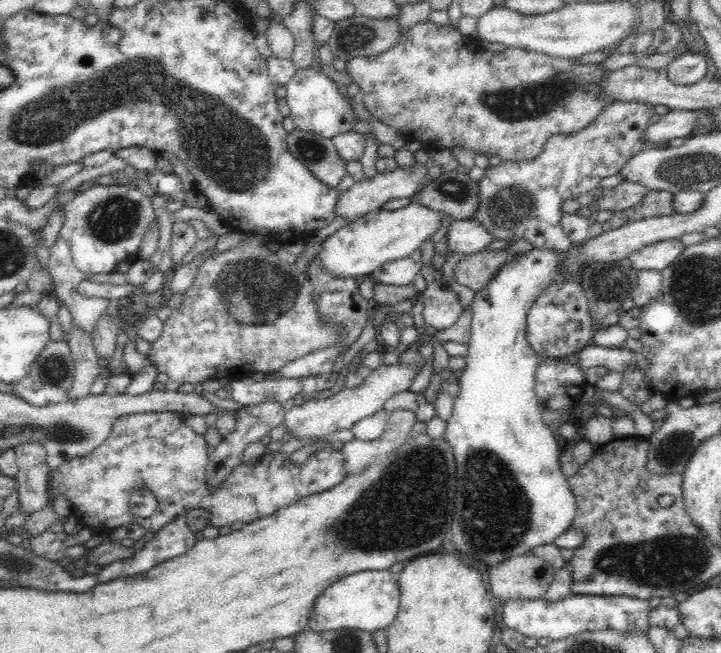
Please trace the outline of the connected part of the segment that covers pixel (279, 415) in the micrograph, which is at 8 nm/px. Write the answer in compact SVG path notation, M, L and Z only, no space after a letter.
M274 401L243 406L238 411L239 419L236 421L235 431L223 439L222 443L216 446L213 451L208 452L205 468L205 479L208 489L216 489L217 486L226 481L227 476L232 474L237 466L242 463L242 453L244 453L246 447L251 443L259 441L262 436L268 435L270 430L276 428L282 422L285 414L281 403Z

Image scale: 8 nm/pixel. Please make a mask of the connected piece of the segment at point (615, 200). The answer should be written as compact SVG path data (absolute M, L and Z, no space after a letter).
M623 180L616 188L603 190L599 196L598 209L622 211L633 208L636 204L640 204L650 189L646 189L641 183Z

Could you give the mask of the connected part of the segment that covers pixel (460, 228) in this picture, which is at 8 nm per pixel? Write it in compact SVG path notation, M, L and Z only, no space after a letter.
M468 219L453 221L445 236L448 250L464 255L482 251L482 248L493 241L484 226Z

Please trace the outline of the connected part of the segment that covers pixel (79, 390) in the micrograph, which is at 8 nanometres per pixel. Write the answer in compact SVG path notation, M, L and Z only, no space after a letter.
M73 327L67 336L67 341L74 359L74 376L72 376L72 386L66 392L66 400L76 400L91 394L90 388L102 368L93 345L93 335Z

